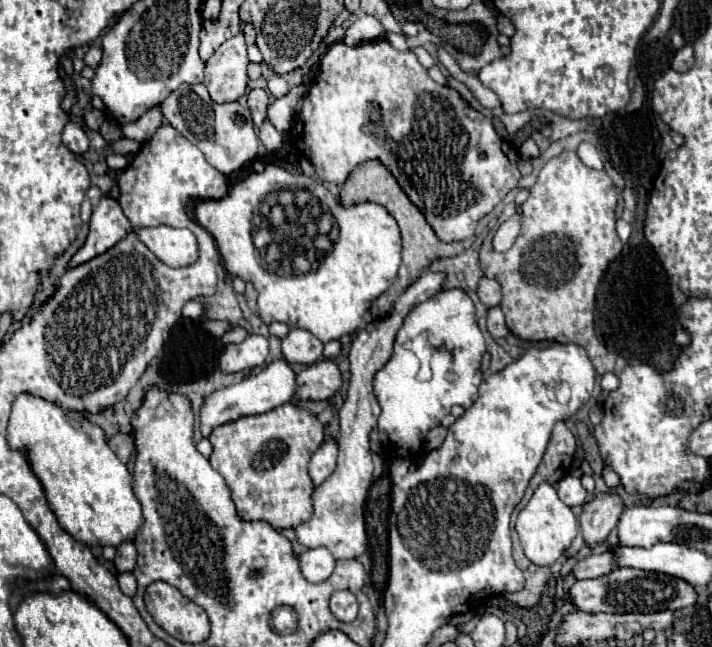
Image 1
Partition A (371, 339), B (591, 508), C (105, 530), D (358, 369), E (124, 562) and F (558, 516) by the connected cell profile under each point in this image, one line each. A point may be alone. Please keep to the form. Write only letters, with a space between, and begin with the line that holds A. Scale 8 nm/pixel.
A D
B
C
E
F

